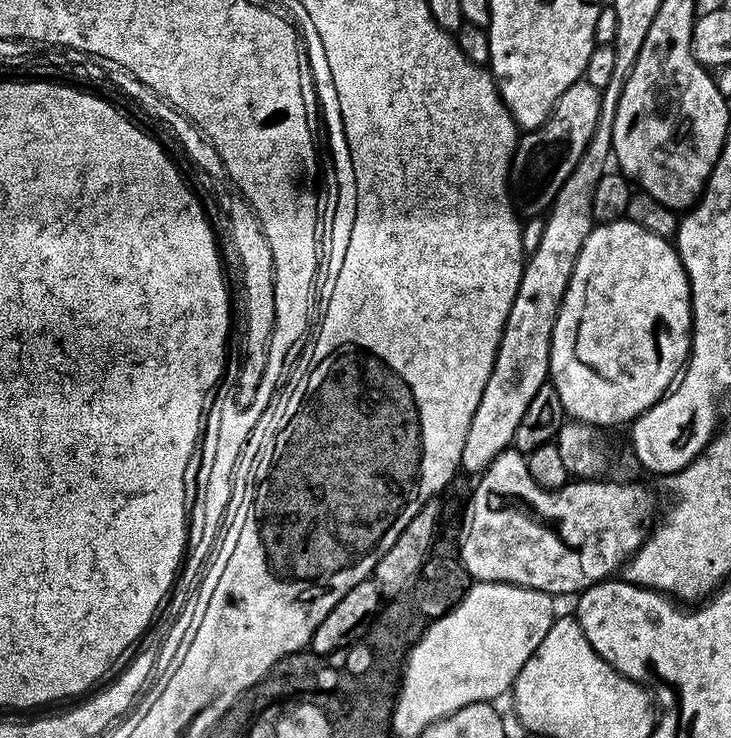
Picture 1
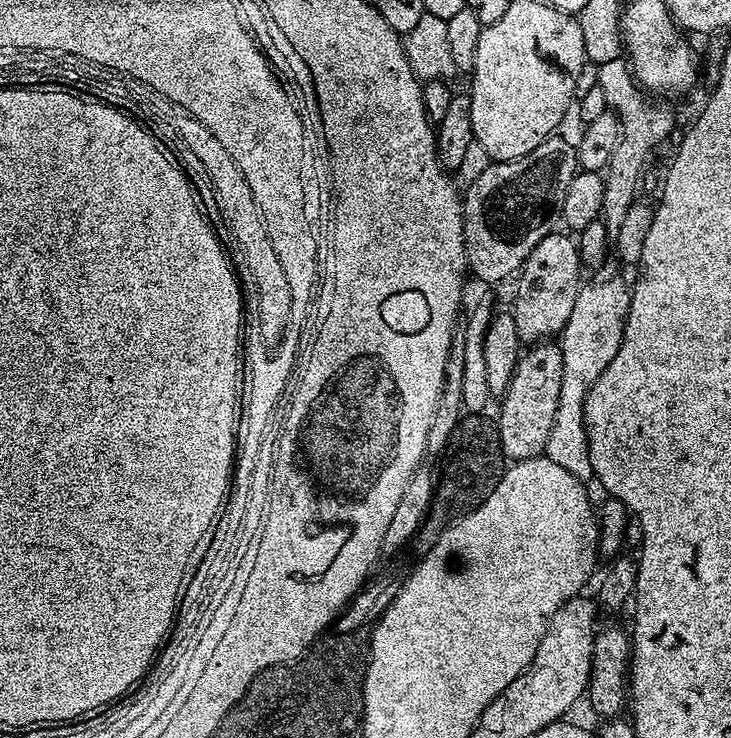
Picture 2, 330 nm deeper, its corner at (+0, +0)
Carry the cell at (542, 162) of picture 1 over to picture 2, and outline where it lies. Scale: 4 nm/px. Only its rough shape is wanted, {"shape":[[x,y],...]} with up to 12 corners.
{"shape":[[560,134],[463,189],[467,271],[523,268],[578,171]]}

